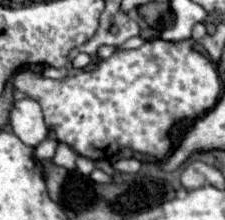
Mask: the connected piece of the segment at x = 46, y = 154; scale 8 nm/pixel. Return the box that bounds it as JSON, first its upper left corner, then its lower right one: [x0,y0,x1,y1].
[35,142,57,160]

